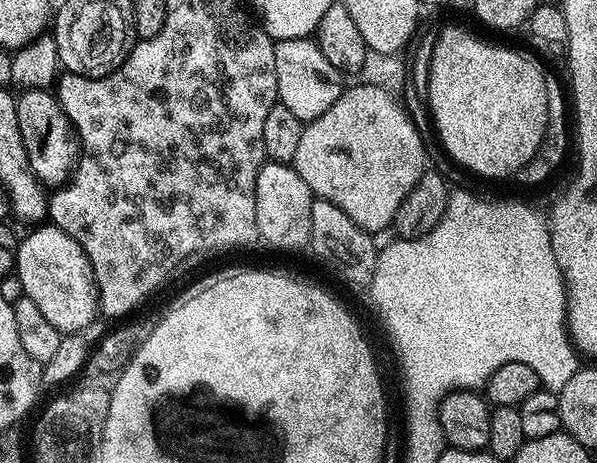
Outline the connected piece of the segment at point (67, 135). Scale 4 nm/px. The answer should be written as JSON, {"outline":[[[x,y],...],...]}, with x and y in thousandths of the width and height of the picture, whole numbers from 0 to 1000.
{"outline":[[[44,192],[27,210],[27,246],[54,374],[75,404],[106,402],[131,354],[131,298],[101,220],[82,194]]]}

